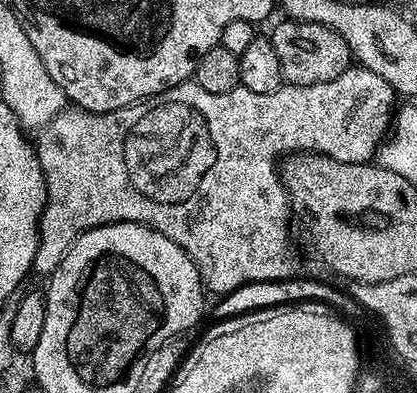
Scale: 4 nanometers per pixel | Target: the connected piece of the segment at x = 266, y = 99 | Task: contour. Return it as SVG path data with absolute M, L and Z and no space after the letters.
M349 67L338 79L330 79L326 83L314 83L313 85L281 84L278 91L269 91L267 95L258 95L258 91L250 91L246 88L231 89L225 93L211 93L202 91L195 83L175 85L173 89L167 89L165 93L159 93L157 97L150 97L146 101L137 101L134 105L127 105L121 109L115 109L109 113L90 113L79 107L65 107L50 123L39 130L35 138L34 148L38 155L38 163L42 167L42 175L46 179L46 204L44 213L40 217L40 238L38 239L38 251L34 251L34 263L32 273L44 273L50 275L58 267L58 263L66 255L69 245L77 241L86 231L90 231L99 225L113 225L129 221L150 227L166 239L174 239L186 255L198 267L200 280L204 282L205 290L209 294L223 295L234 291L243 285L258 283L259 281L287 281L295 278L296 253L292 250L292 241L288 238L288 217L286 212L286 194L284 182L280 180L278 162L285 155L297 153L321 153L323 157L333 157L342 163L368 163L377 156L378 150L384 143L384 138L390 132L390 126L394 121L394 108L392 100L397 100L398 95L393 91L392 85L382 79L382 75L374 75L374 71L363 67Z

